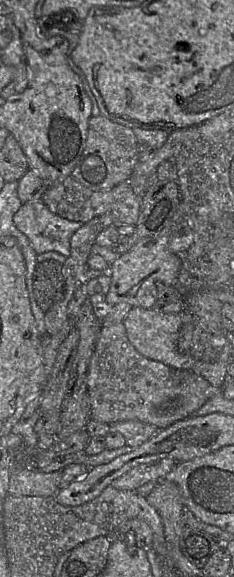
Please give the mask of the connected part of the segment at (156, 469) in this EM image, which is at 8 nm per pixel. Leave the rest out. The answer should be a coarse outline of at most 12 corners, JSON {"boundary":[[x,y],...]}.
{"boundary":[[172,459],[140,464],[111,486],[136,490],[162,480],[177,464]]}

